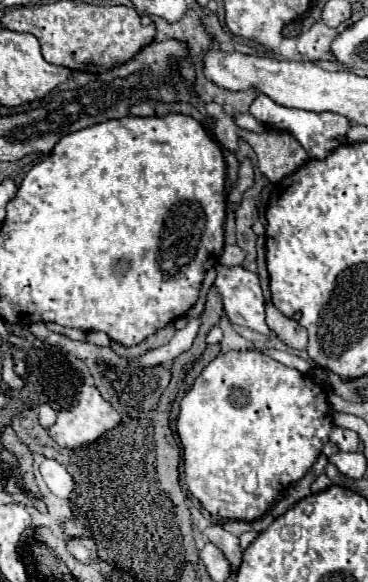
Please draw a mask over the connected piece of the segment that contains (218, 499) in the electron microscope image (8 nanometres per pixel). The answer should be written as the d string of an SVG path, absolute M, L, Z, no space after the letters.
M227 351L217 355L195 379L193 387L187 391L187 395L181 399L181 409L179 409L179 419L177 419L177 435L181 441L183 449L183 459L185 459L185 485L193 497L201 501L201 505L211 513L219 515L223 519L241 519L241 521L255 521L261 515L265 515L277 497L293 483L299 481L315 463L319 457L323 445L329 441L329 433L333 429L333 419L329 413L328 394L325 388L316 384L309 374L299 373L297 369L285 367L283 363L257 353L257 351Z

